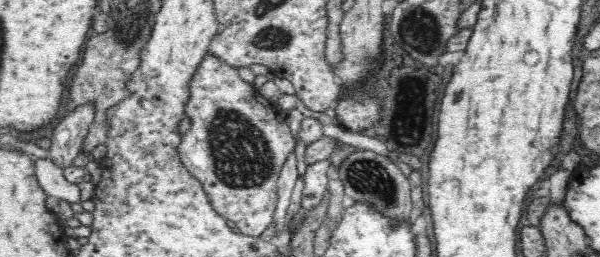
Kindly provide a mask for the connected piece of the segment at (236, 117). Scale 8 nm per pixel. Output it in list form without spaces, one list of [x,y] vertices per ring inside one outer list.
[[[206,52],[202,61],[188,85],[188,100],[184,104],[182,118],[189,118],[190,127],[181,136],[177,147],[178,157],[202,185],[212,208],[234,223],[240,234],[258,237],[272,223],[277,204],[277,180],[284,163],[293,159],[297,140],[288,126],[288,113],[276,101],[263,97],[255,85],[240,78],[236,68],[225,64],[211,52]]]

